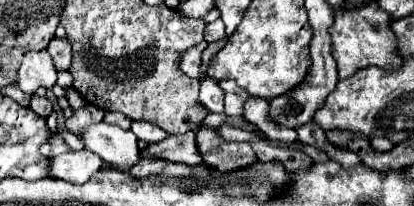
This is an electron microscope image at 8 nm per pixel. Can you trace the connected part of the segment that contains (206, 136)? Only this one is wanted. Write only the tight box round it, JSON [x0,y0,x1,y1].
[197,124,255,172]

